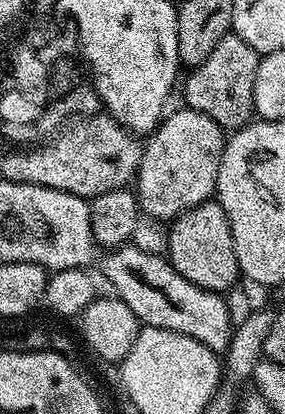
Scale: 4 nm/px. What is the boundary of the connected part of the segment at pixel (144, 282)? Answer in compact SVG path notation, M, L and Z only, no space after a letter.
M134 243L119 245L118 248L109 250L105 256L102 273L110 280L110 285L114 288L111 290L126 289L124 299L143 326L151 325L188 335L219 355L229 350L232 324L227 298L223 294L188 283L184 275L170 266L165 256L157 257L146 249L137 249Z

